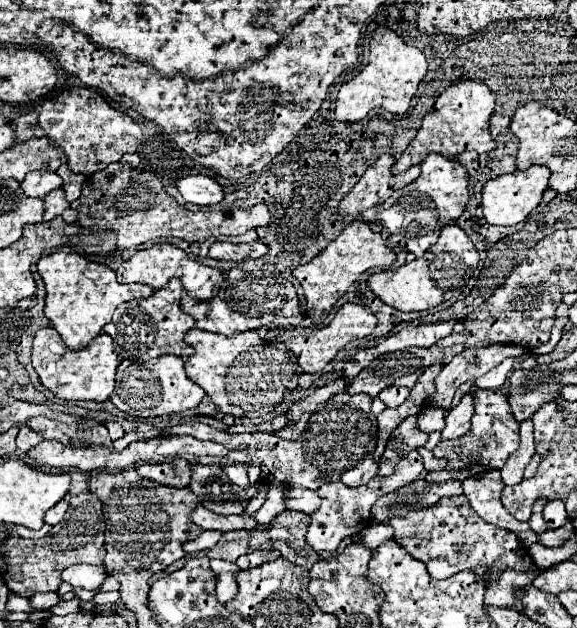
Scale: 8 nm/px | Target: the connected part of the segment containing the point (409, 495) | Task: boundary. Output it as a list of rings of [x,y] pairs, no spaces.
[[[423,478],[415,480],[413,484],[393,492],[385,494],[371,510],[371,516],[375,522],[385,522],[393,516],[405,514],[405,510],[419,510],[425,506],[435,504],[441,496],[459,496],[463,494],[459,480],[447,480],[441,486],[431,486],[423,482]]]

